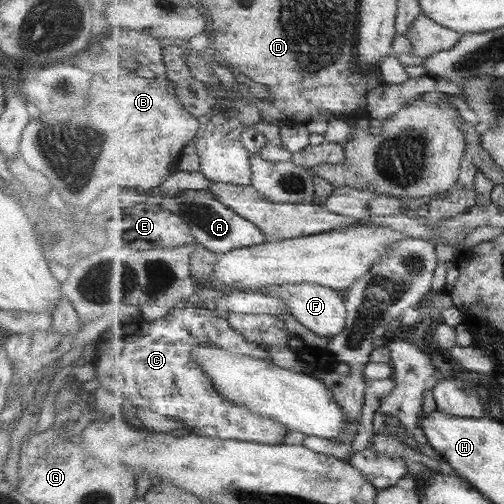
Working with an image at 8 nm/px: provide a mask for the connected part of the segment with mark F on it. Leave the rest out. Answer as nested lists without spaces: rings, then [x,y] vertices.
[[[295,283],[261,287],[259,293],[281,298],[285,301],[288,311],[295,316],[306,328],[325,338],[338,336],[346,330],[348,321],[348,308],[345,304],[345,293],[337,289],[315,283]]]

